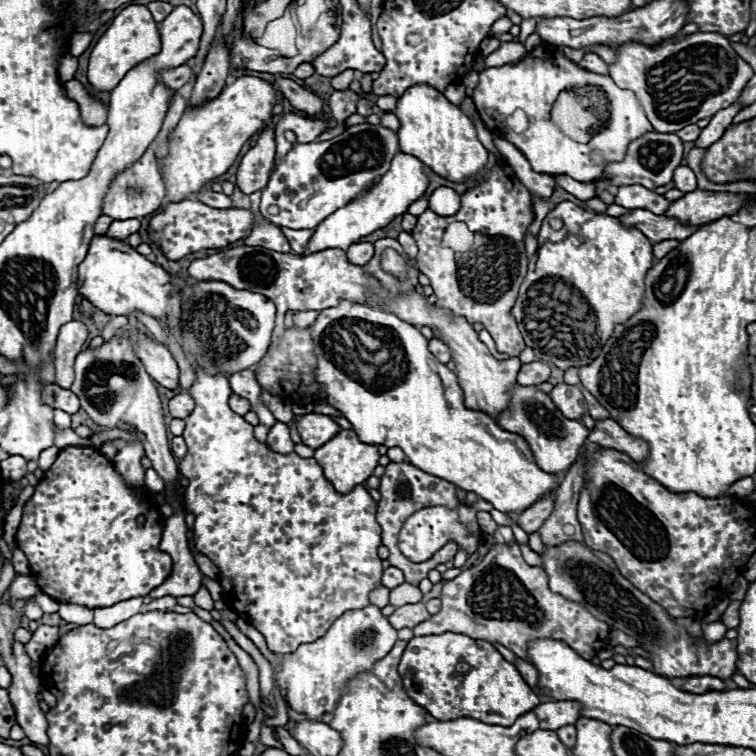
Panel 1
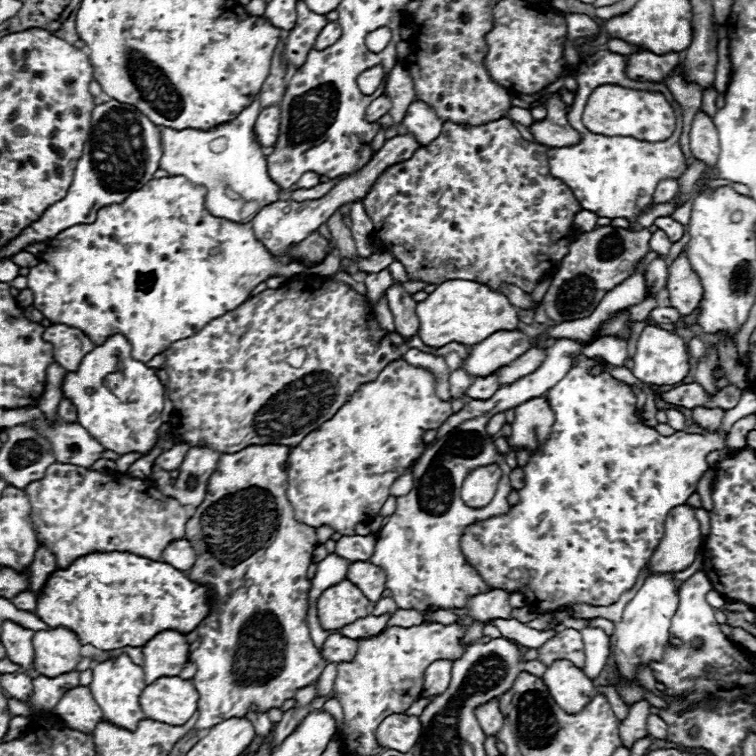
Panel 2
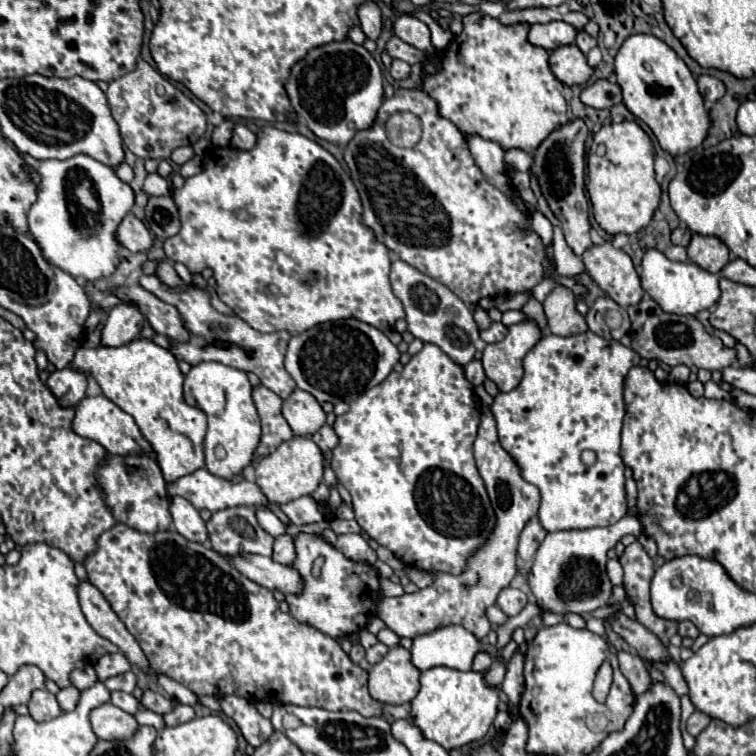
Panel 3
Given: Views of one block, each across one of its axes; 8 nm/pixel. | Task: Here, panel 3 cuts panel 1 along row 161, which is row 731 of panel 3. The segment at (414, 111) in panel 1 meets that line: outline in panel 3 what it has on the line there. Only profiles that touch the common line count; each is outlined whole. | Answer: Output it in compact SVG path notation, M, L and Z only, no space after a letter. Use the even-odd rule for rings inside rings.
M444 666L430 668L420 674L420 692L412 700L412 724L420 728L426 740L438 742L448 752L462 748L476 740L482 740L498 712L500 692L488 688L478 672L460 672Z

